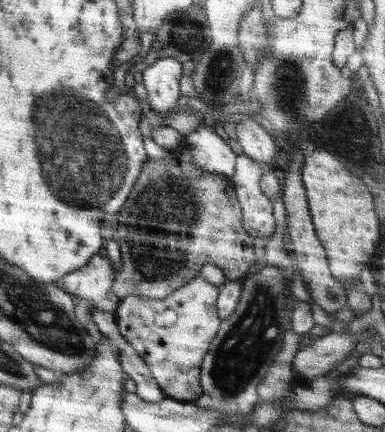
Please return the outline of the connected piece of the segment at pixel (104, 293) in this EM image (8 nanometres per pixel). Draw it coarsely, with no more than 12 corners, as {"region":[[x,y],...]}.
{"region":[[93,255],[64,274],[64,291],[76,301],[114,313],[116,270]]}

